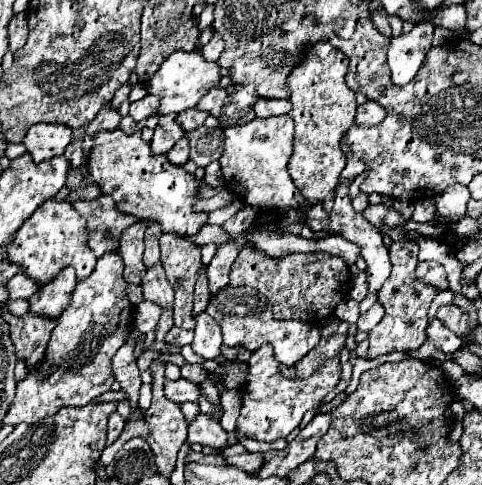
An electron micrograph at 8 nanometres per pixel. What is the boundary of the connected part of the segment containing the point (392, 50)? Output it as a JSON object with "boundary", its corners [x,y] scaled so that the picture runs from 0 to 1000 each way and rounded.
{"boundary":[[[876,43],[863,47],[855,64],[809,80],[805,134],[822,175],[838,175],[863,155],[884,109],[896,97],[896,64],[900,52],[892,52],[892,43]]]}

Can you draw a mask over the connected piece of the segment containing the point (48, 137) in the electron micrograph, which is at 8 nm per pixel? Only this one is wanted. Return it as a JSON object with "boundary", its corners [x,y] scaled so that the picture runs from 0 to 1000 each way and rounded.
{"boundary":[[[75,254],[58,266],[50,282],[50,299],[62,311],[75,336],[129,320],[137,299],[149,287],[149,270],[137,258],[112,254]]]}

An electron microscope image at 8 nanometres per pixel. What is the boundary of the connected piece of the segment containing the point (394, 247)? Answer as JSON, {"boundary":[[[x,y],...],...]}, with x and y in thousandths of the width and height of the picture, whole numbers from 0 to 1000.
{"boundary":[[[830,493],[809,505],[813,563],[784,600],[784,621],[797,633],[793,662],[763,687],[763,740],[780,740],[817,724],[859,724],[884,707],[888,633],[909,608],[909,596],[871,584],[859,571],[859,551],[867,542],[867,505],[851,493]]]}

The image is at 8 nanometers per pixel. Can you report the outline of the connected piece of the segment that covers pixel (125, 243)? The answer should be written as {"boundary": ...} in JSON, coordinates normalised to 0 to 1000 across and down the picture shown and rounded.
{"boundary":[[[282,456],[249,485],[249,509],[245,522],[257,538],[257,575],[261,584],[290,584],[305,553],[297,540],[301,513],[299,491],[303,468],[311,456]]]}

